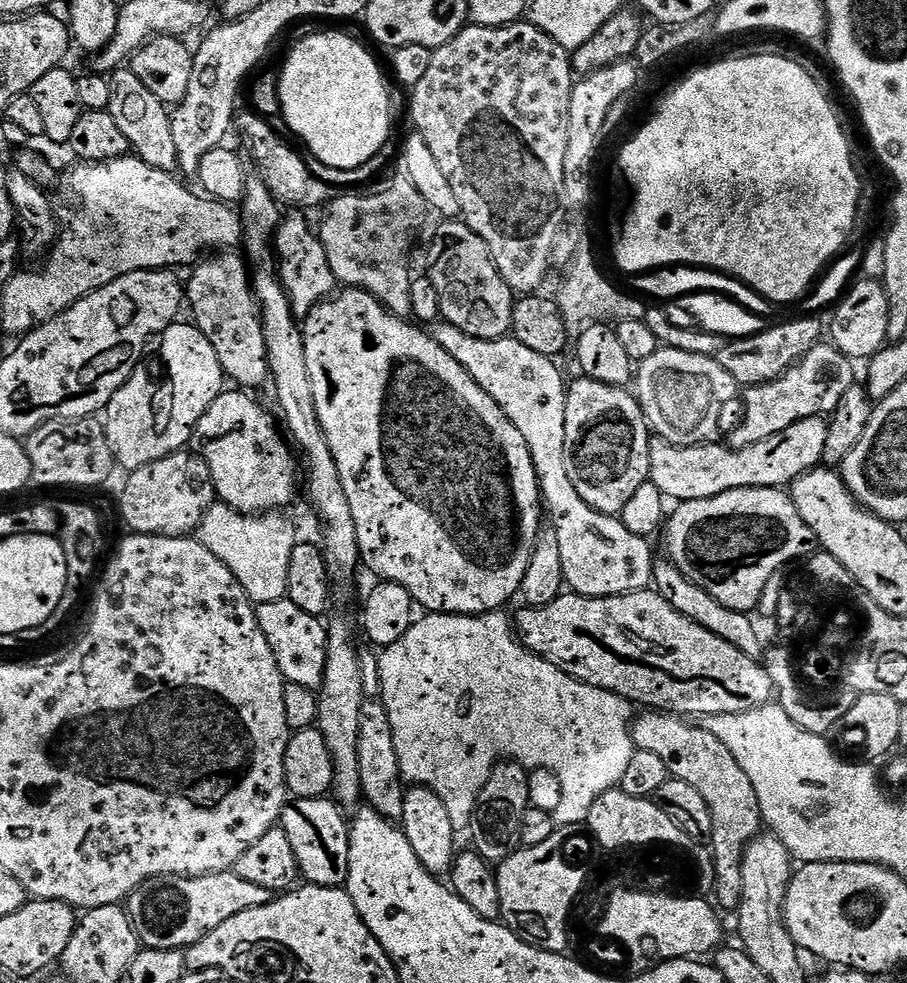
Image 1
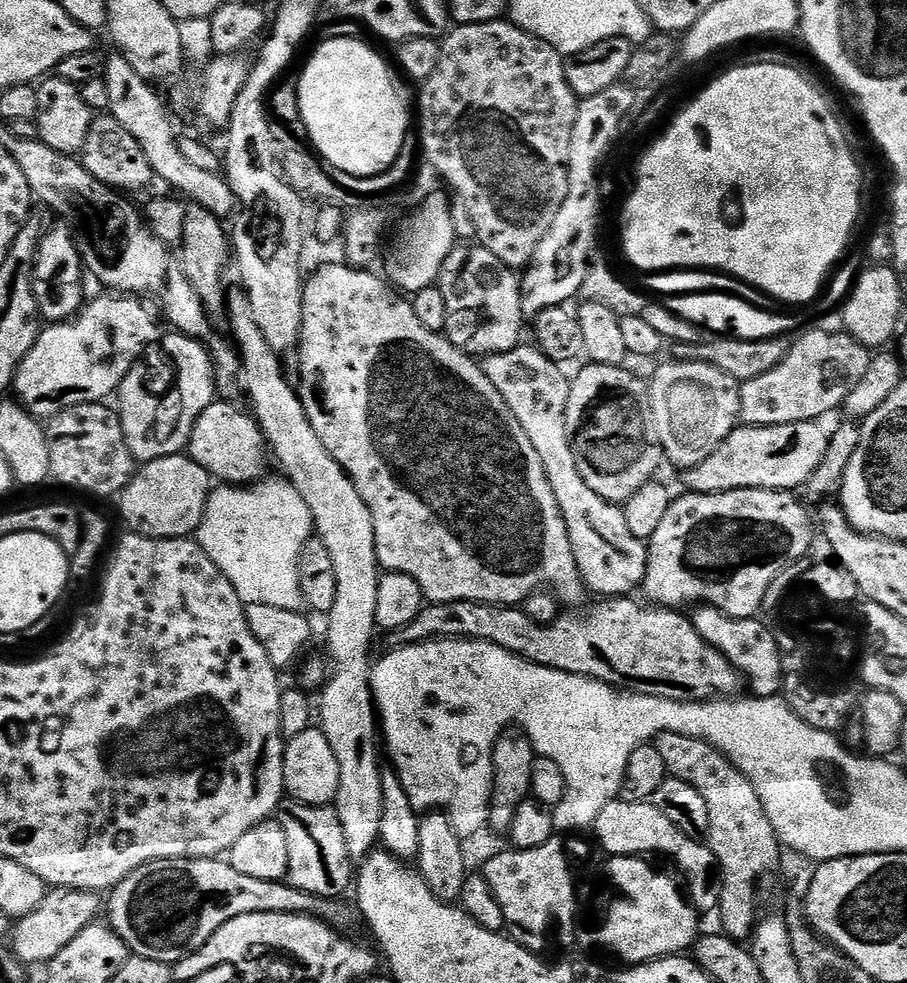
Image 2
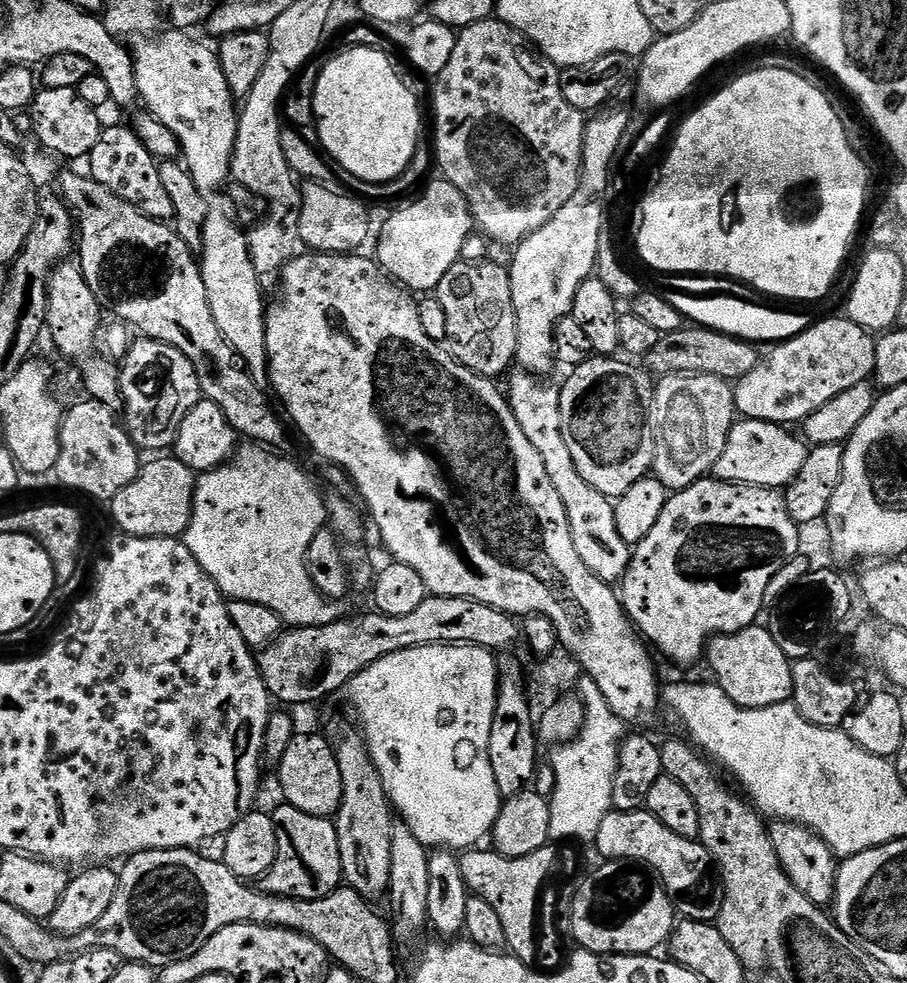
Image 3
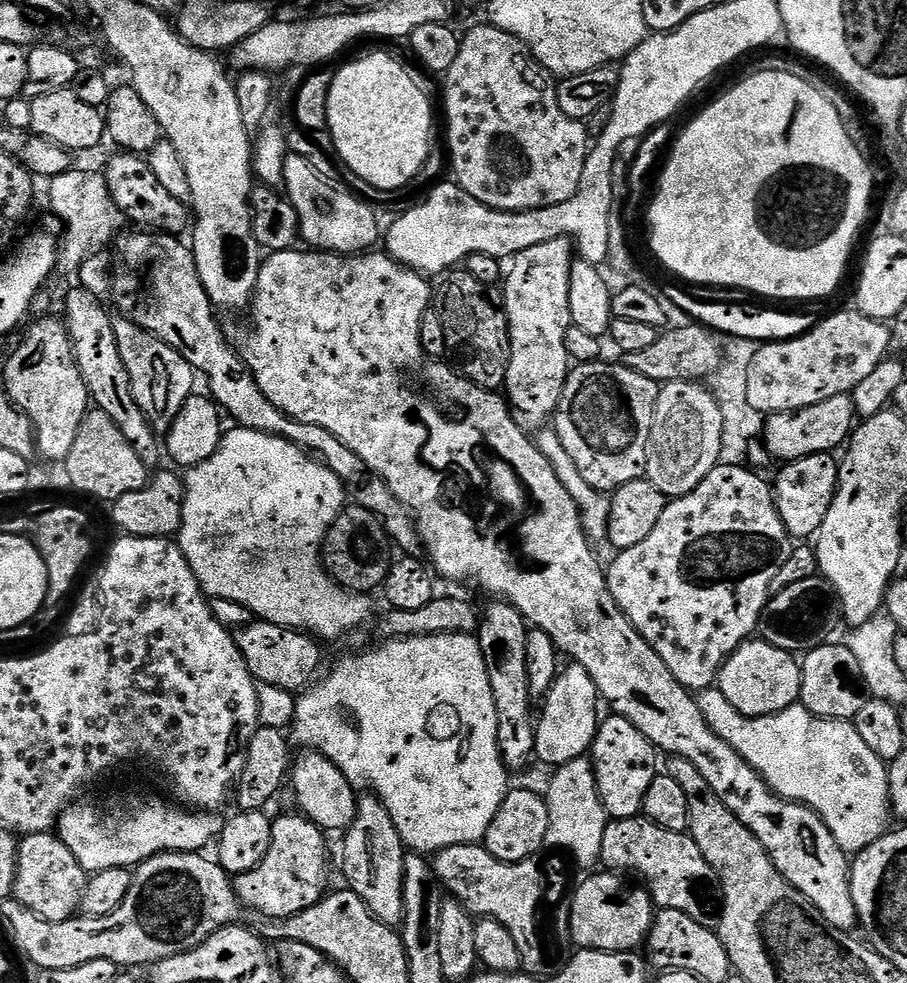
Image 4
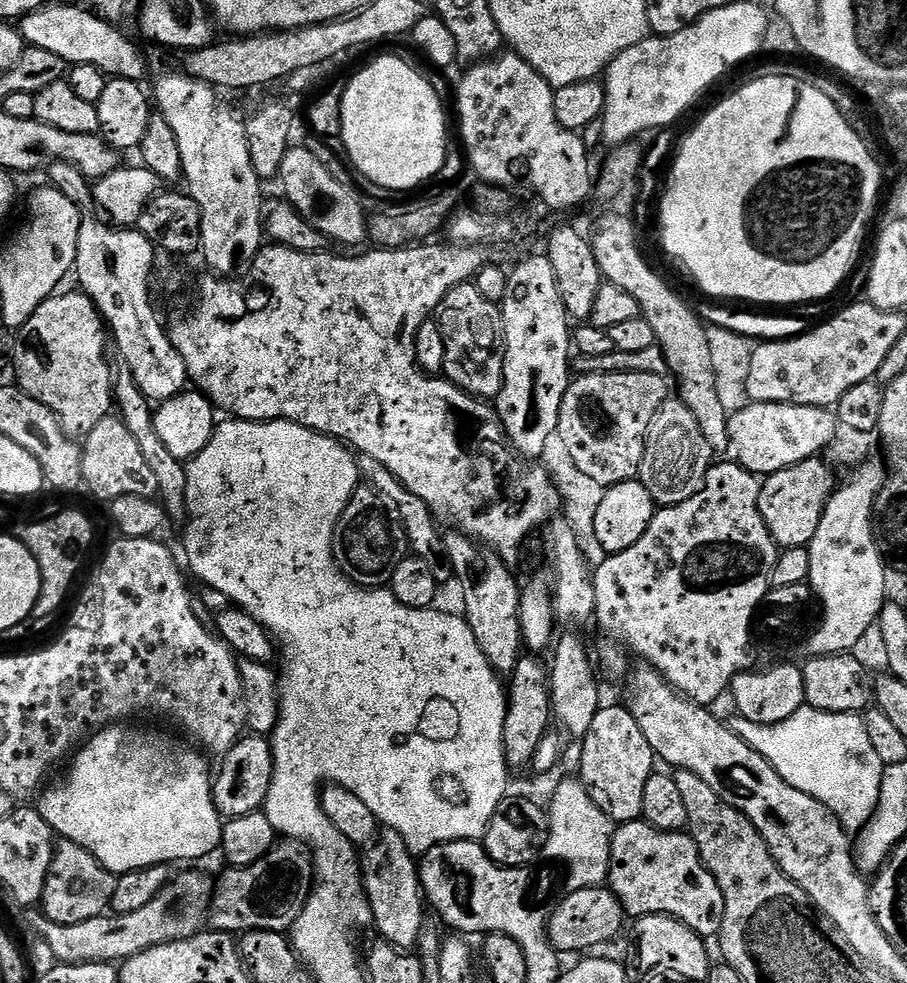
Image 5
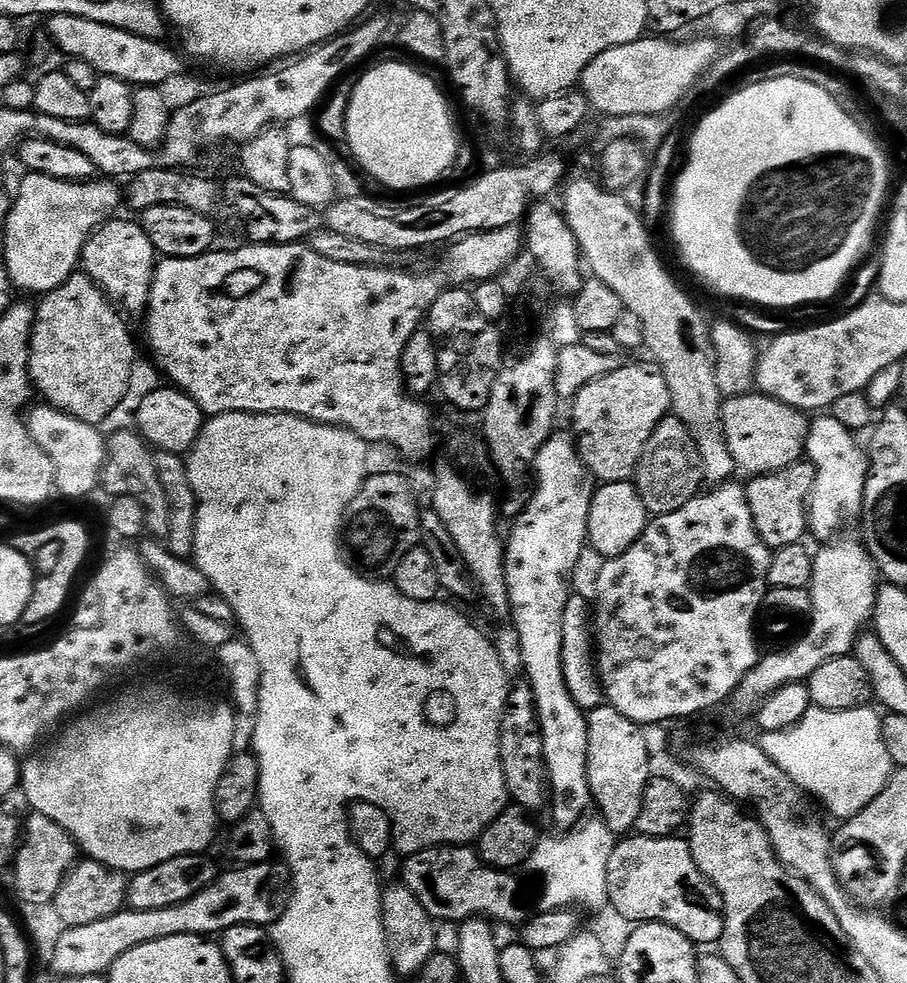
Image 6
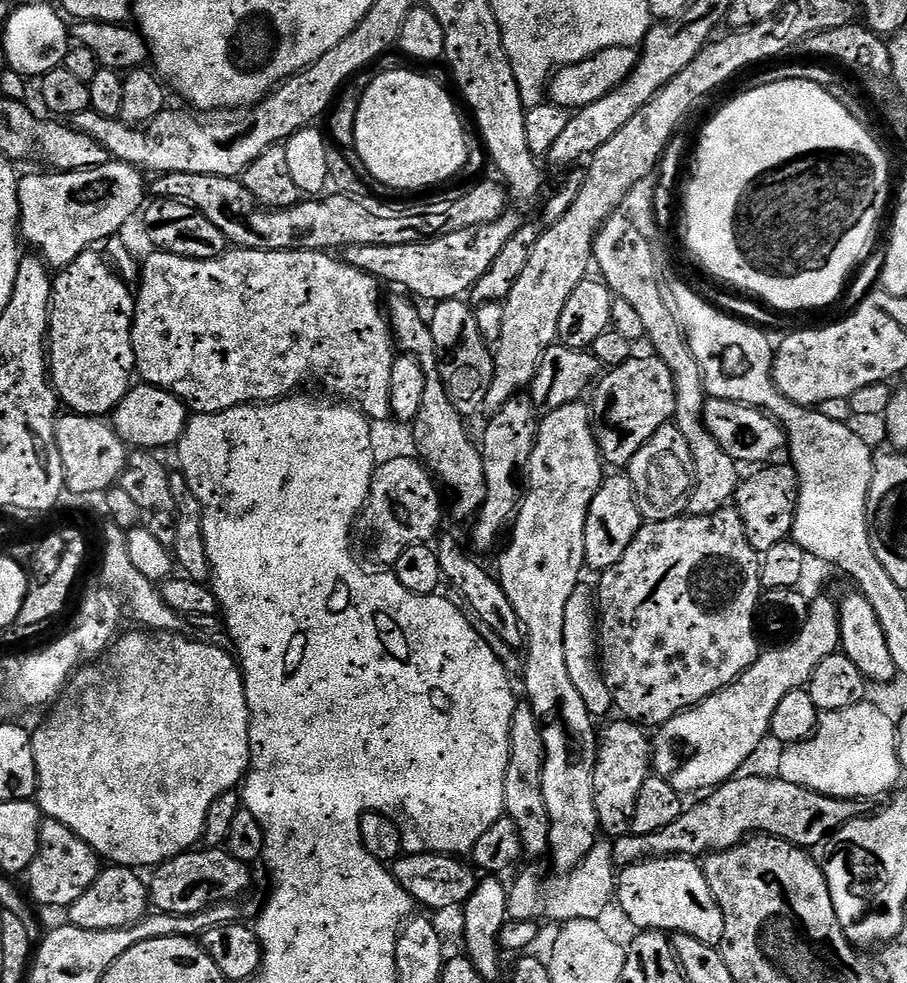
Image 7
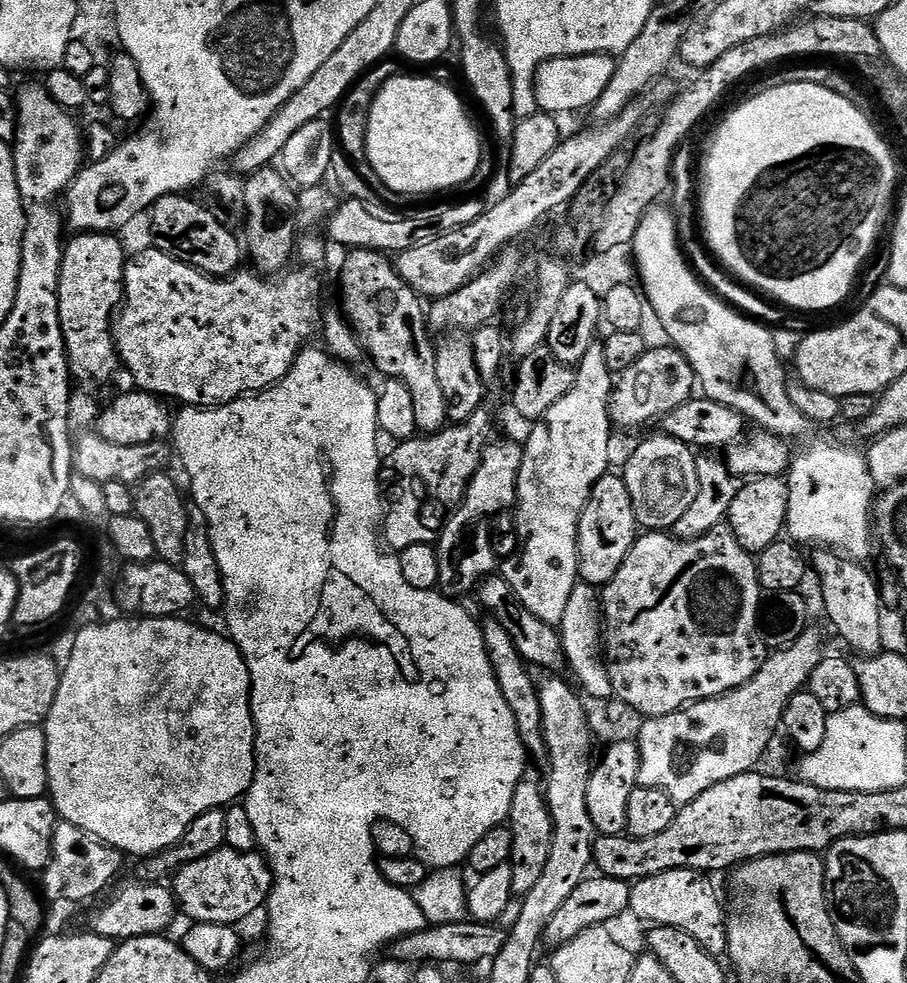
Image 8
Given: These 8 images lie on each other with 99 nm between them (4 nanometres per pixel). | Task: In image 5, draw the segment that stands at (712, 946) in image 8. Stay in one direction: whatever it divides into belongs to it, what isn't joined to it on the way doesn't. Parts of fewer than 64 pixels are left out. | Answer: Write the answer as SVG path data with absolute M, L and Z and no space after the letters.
M643 819L631 820L629 824L621 824L612 833L610 846L610 866L608 867L607 887L619 898L629 917L672 916L681 920L690 930L705 938L719 937L724 921L724 899L718 882L710 874L710 870L702 862L698 854L698 846L692 837L684 832L662 832L645 824Z

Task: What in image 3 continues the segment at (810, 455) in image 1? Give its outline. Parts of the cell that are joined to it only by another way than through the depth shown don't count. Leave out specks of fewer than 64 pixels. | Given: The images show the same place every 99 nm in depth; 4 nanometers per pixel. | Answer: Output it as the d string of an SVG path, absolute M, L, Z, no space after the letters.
M737 419L726 438L726 450L722 450L722 458L718 458L716 463L715 479L724 480L728 484L749 484L759 488L787 488L798 470L802 470L802 462L806 462L810 451L809 445L792 432L795 431L783 424Z

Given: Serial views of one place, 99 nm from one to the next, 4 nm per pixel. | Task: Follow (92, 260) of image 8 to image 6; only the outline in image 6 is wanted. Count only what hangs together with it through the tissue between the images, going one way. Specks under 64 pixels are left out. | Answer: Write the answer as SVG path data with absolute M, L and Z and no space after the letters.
M73 274L66 282L62 282L62 286L43 293L41 300L44 301L35 305L36 321L32 323L30 338L28 373L32 387L60 412L87 424L103 425L103 420L123 402L128 383L132 380L132 367L136 364L136 344L132 341L127 322L123 320L125 317L103 289L85 274Z

